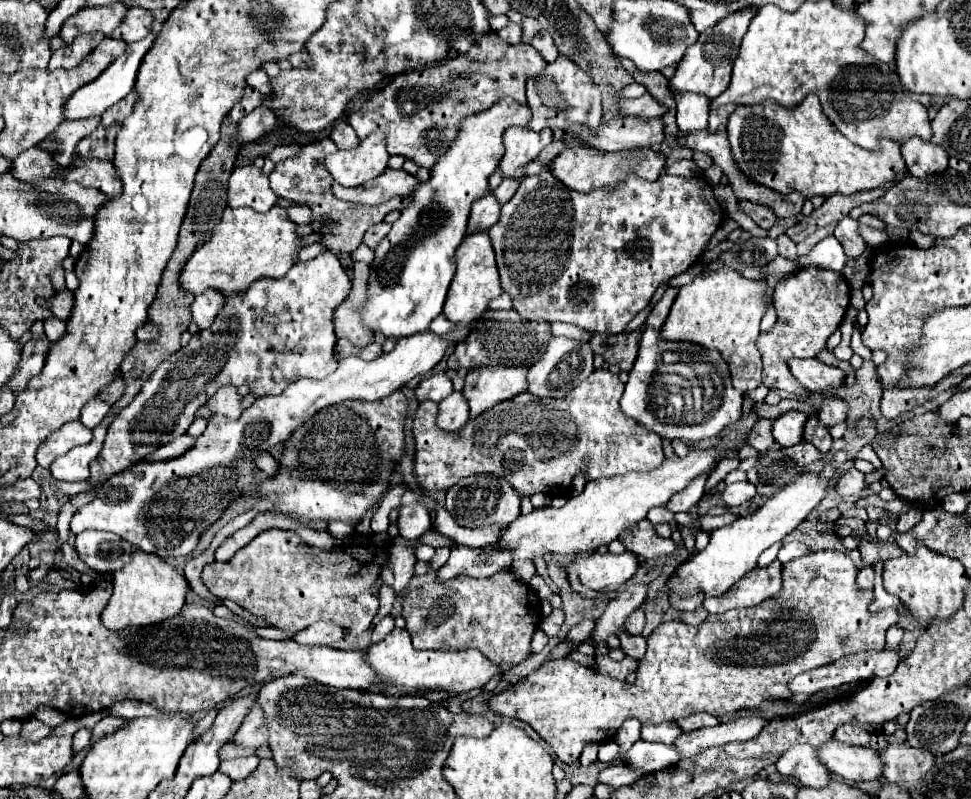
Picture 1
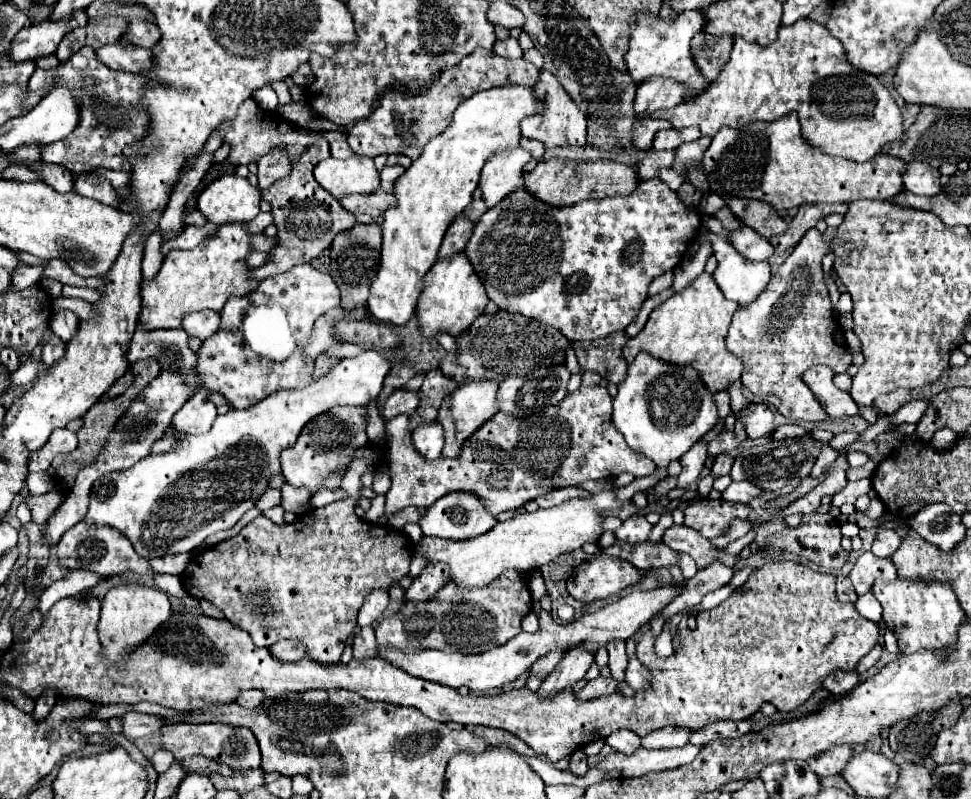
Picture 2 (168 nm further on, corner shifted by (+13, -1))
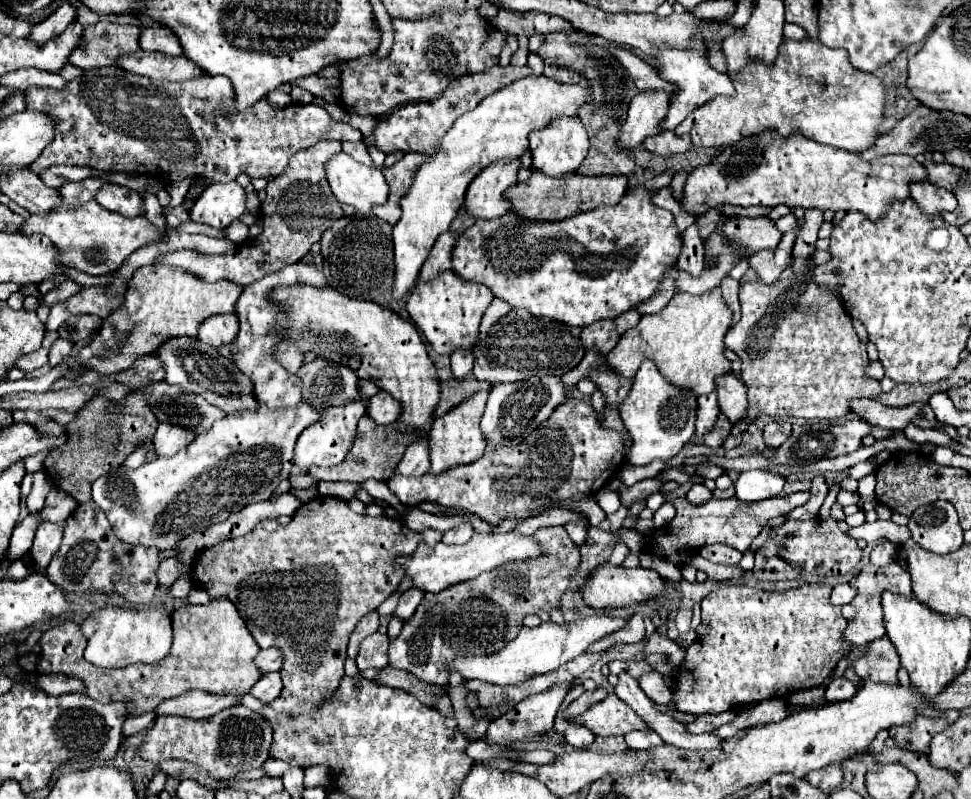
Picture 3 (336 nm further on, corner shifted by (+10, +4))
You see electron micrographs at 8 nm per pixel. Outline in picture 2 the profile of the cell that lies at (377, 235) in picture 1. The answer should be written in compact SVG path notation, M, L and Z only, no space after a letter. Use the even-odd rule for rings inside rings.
M377 223L373 225L355 225L353 229L339 233L333 239L331 245L331 277L337 281L339 289L341 289L341 303L345 307L357 307L357 305L365 305L367 297L369 297L369 283L373 279L373 275L377 273L377 261L379 261L379 251L381 251L381 227ZM333 257L341 259L341 267L333 267Z

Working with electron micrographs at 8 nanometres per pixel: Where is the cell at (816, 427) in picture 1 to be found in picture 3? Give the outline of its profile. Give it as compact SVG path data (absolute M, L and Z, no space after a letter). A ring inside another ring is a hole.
M772 420L764 426L764 442L768 448L780 448L790 434L792 434L792 424L788 422Z

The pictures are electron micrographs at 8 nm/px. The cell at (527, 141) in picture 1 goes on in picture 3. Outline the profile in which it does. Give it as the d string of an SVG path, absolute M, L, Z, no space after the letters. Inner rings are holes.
M514 160L510 164L492 164L488 166L480 176L472 180L472 184L466 190L464 198L464 210L476 220L492 220L500 218L510 210L508 200L502 198L502 194L516 184L520 162Z

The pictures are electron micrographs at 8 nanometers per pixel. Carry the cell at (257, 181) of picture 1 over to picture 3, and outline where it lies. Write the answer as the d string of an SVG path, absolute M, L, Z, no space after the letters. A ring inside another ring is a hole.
M232 180L226 184L210 184L190 208L190 220L212 226L224 232L230 222L240 218L246 210L246 192Z

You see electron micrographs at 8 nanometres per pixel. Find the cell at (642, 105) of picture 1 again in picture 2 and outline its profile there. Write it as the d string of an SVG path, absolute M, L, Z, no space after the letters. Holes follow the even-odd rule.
M799 19L793 25L781 25L779 35L771 45L749 43L741 37L735 37L735 45L731 57L719 77L705 89L703 95L697 95L689 103L681 103L669 111L657 111L651 117L669 119L673 127L697 125L703 135L713 137L721 127L741 127L749 121L775 121L791 111L799 113L801 131L811 145L821 147L829 155L853 159L853 161L869 161L881 149L893 141L905 139L903 115L889 95L887 87L873 75L859 71L845 59L845 49L839 39L829 35L827 27L813 19Z

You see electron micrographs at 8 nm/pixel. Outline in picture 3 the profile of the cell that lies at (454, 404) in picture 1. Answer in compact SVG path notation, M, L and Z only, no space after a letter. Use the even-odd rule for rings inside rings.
M420 438L414 444L410 444L404 452L404 458L396 466L394 474L400 476L424 476L430 468L430 456L428 456L428 440Z

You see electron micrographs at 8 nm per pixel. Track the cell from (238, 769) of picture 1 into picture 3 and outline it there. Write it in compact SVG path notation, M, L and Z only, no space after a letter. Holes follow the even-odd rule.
M270 760L270 762L266 762L264 766L262 766L262 770L266 770L268 774L284 774L286 770L290 770L292 766L290 764L286 764L286 762L282 762L282 760Z

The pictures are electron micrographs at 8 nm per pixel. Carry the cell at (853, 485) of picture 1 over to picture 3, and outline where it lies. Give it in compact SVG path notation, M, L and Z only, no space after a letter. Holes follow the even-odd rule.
M796 492L790 496L776 496L768 498L766 502L740 502L738 498L718 500L712 498L706 504L692 504L686 498L674 498L672 504L676 508L676 516L670 520L666 528L656 528L644 536L644 548L650 554L658 554L662 560L672 562L674 566L682 568L688 564L694 550L700 550L708 544L726 544L740 552L746 552L750 542L762 532L770 518L784 516L796 506L802 506L810 498L810 492Z

